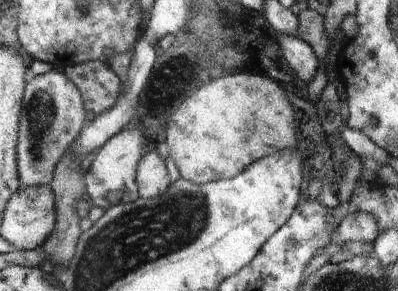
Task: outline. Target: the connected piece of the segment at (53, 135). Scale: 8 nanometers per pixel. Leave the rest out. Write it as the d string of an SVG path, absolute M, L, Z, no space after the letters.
M53 69L29 78L19 131L19 172L24 187L50 185L55 167L80 135L86 121L84 106L79 88L62 71Z

